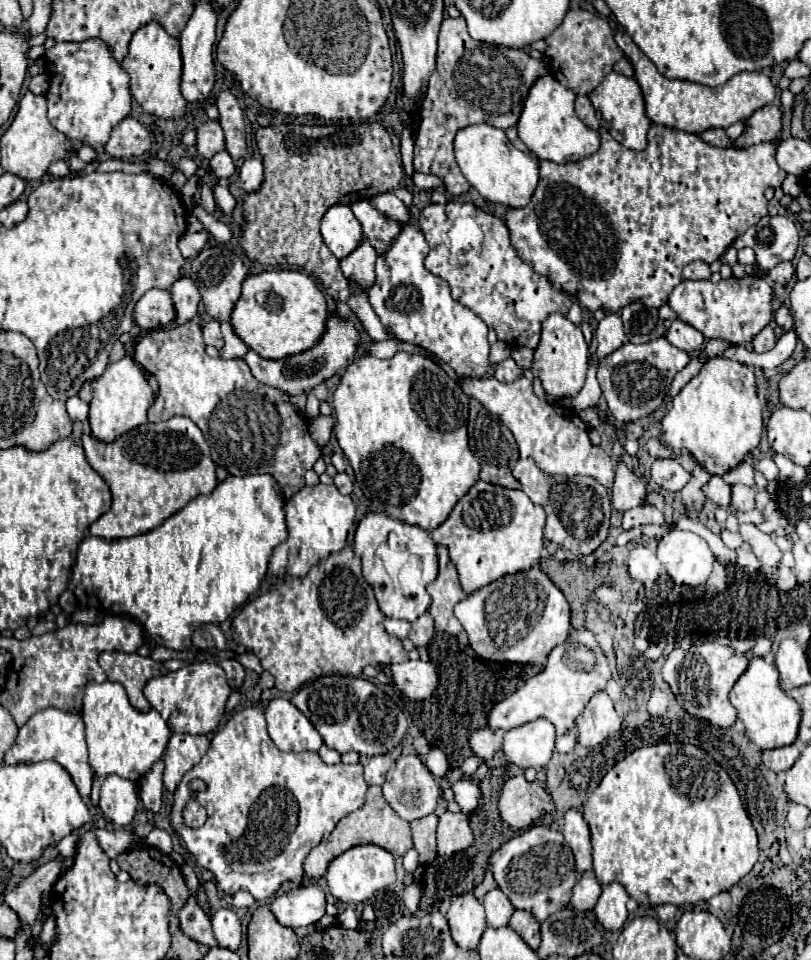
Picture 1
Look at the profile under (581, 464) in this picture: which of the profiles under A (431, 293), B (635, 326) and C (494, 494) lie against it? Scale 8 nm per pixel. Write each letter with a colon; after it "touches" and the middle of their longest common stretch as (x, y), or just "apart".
A: touches (472, 376)
B: apart
C: apart

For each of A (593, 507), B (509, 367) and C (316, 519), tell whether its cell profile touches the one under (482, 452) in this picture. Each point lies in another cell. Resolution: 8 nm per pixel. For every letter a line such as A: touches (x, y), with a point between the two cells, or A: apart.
A: touches (514, 476)
B: apart
C: apart

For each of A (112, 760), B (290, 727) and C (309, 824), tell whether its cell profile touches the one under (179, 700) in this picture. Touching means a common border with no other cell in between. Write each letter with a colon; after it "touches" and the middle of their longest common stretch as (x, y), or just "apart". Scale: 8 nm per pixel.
A: touches (163, 718)
B: apart
C: touches (217, 729)

